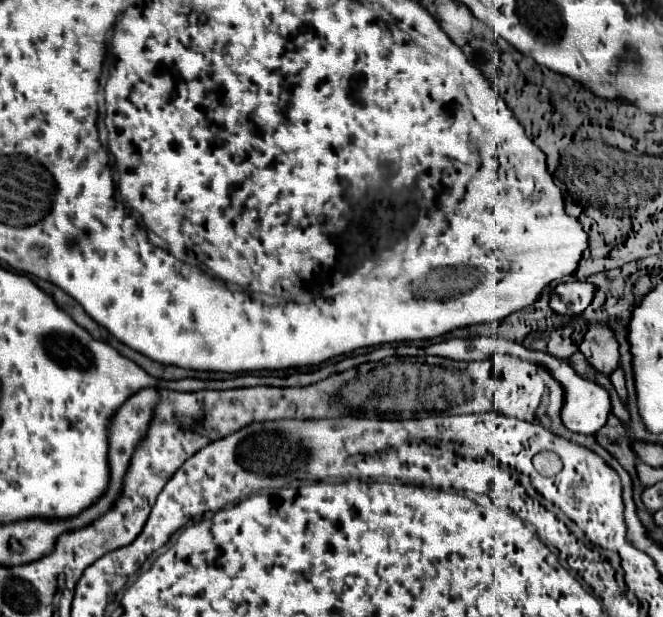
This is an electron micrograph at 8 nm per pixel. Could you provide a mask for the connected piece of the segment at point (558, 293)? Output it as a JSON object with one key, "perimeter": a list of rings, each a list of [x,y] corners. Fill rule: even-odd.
{"perimeter":[[[585,281],[561,283],[551,295],[551,307],[561,315],[579,315],[583,309],[589,307],[593,295],[595,295],[595,287]]]}

